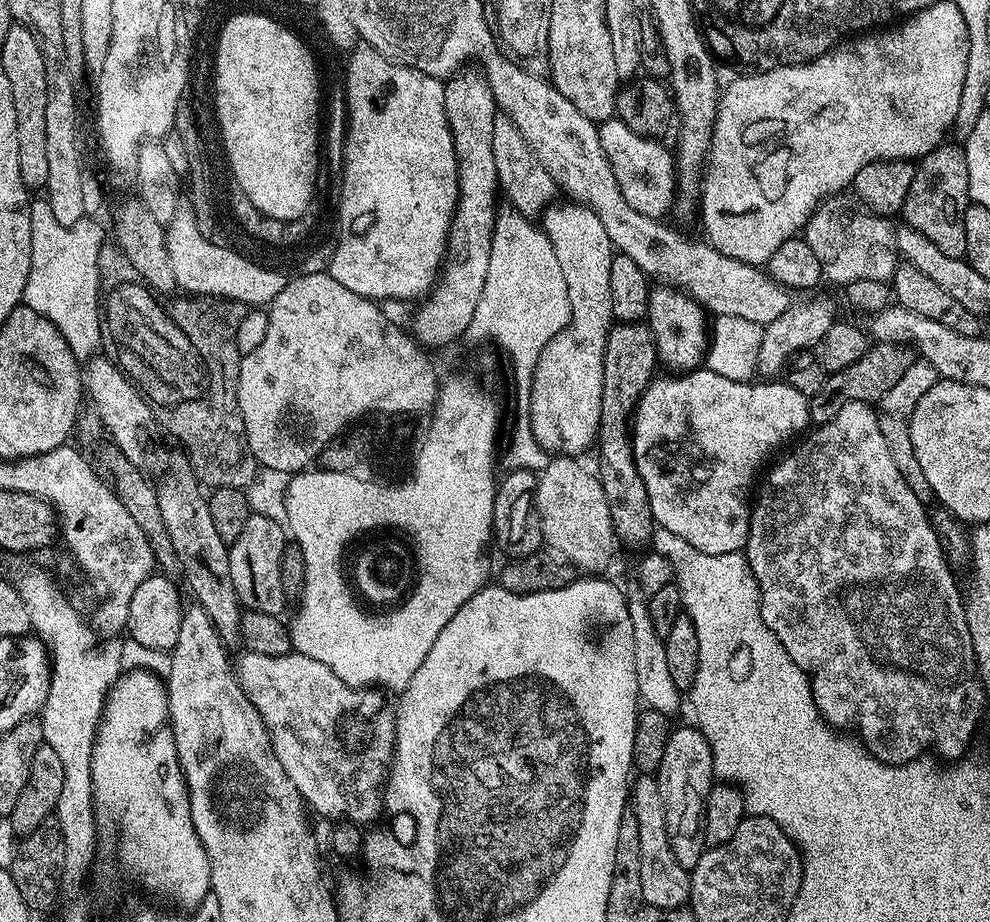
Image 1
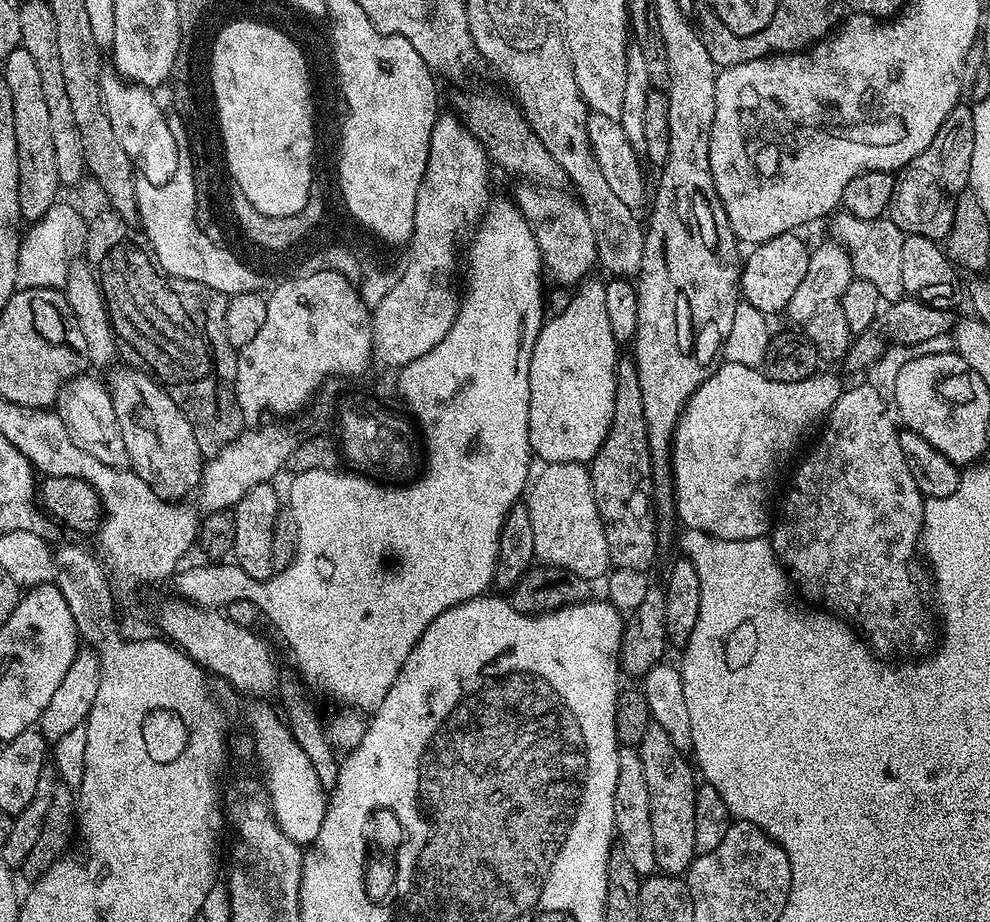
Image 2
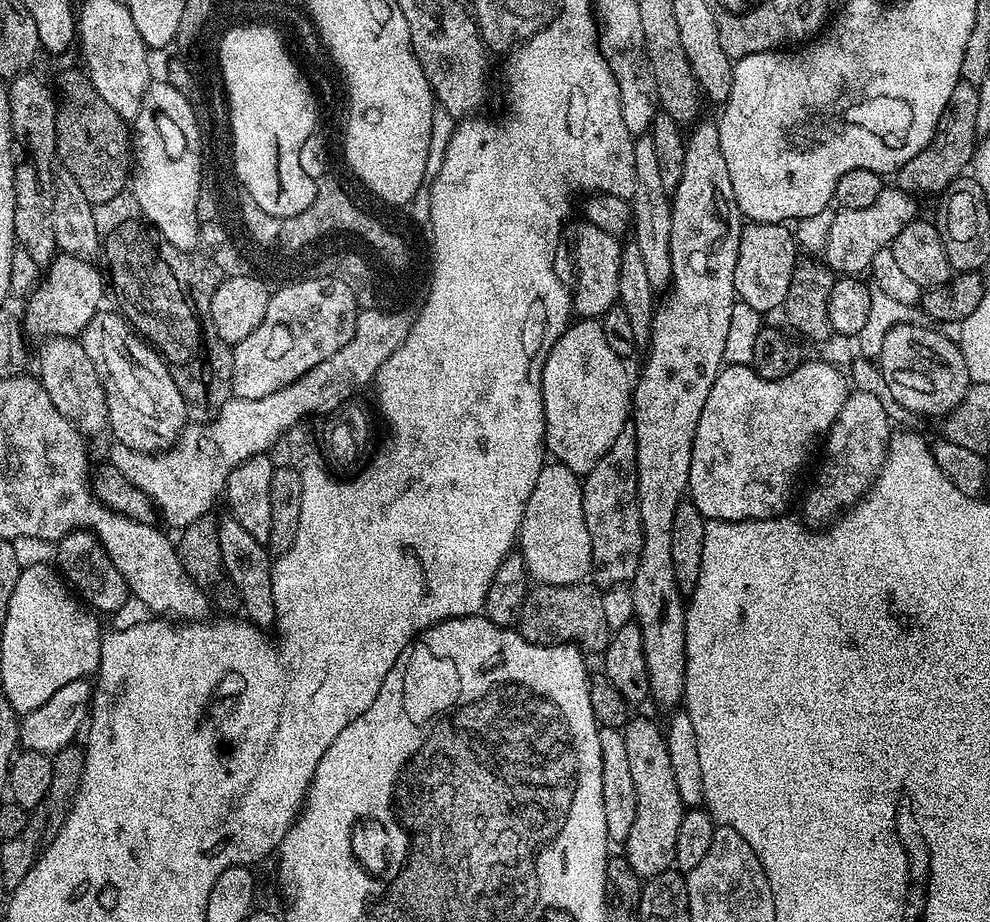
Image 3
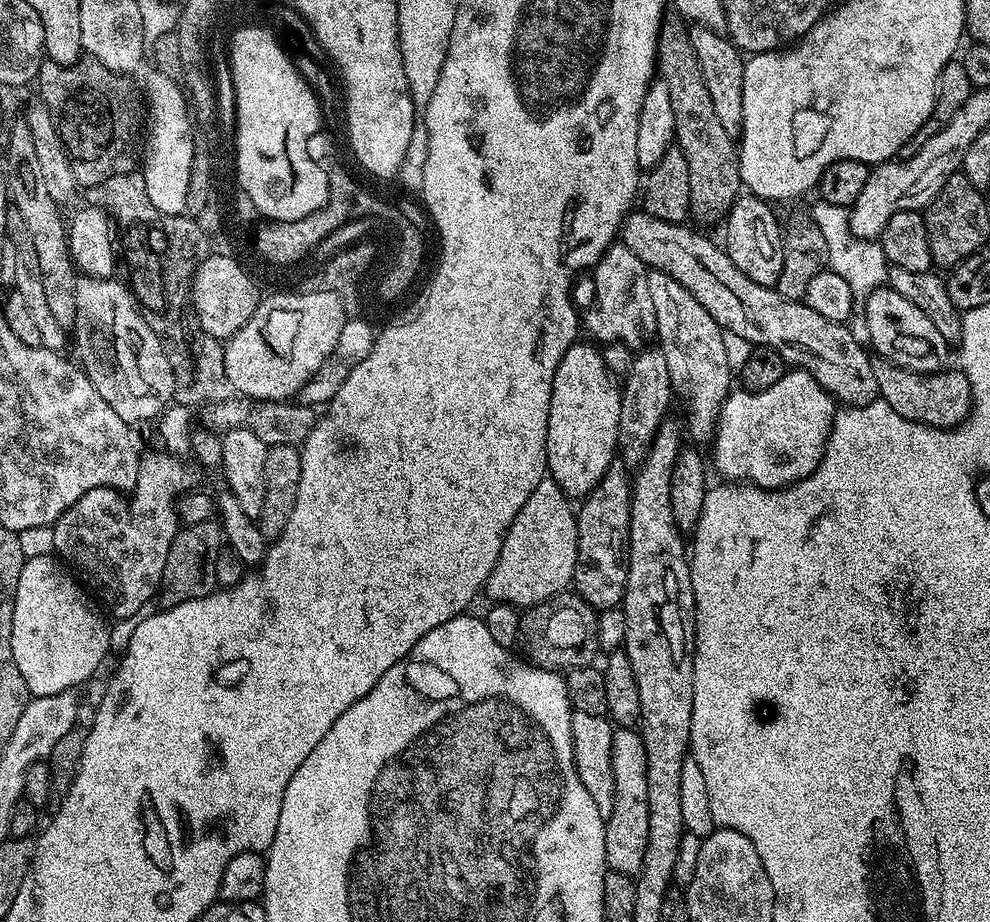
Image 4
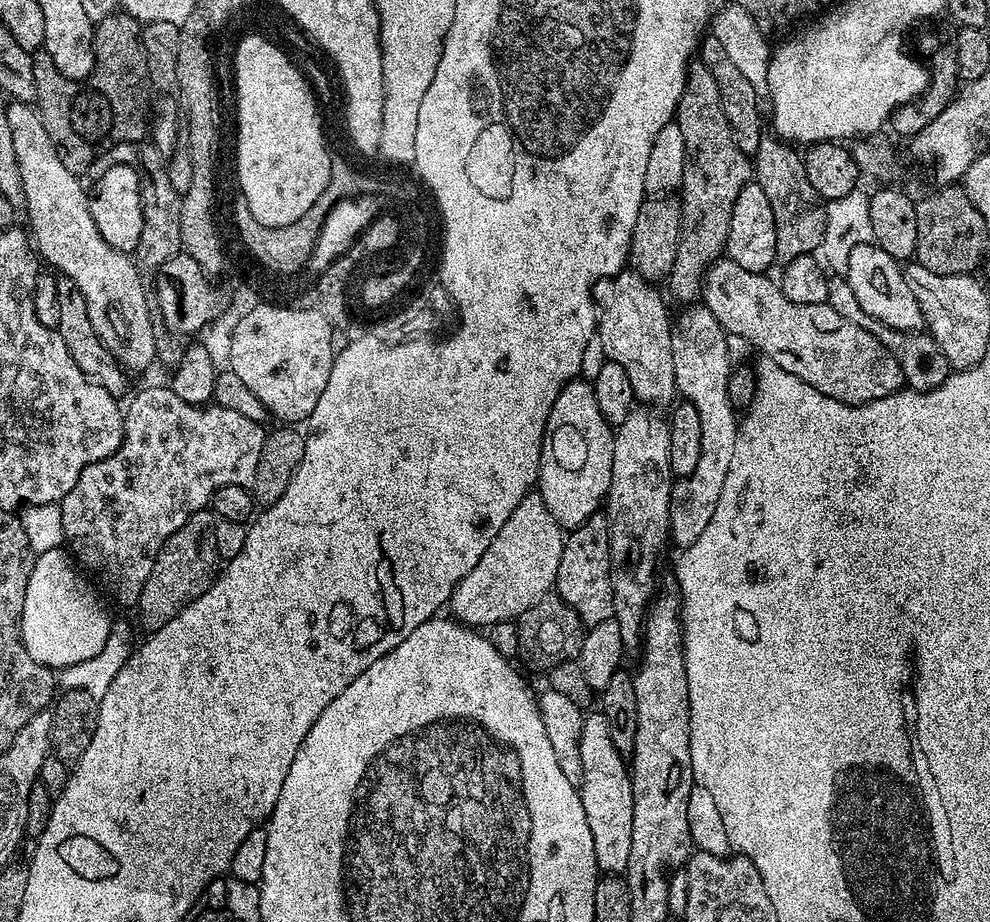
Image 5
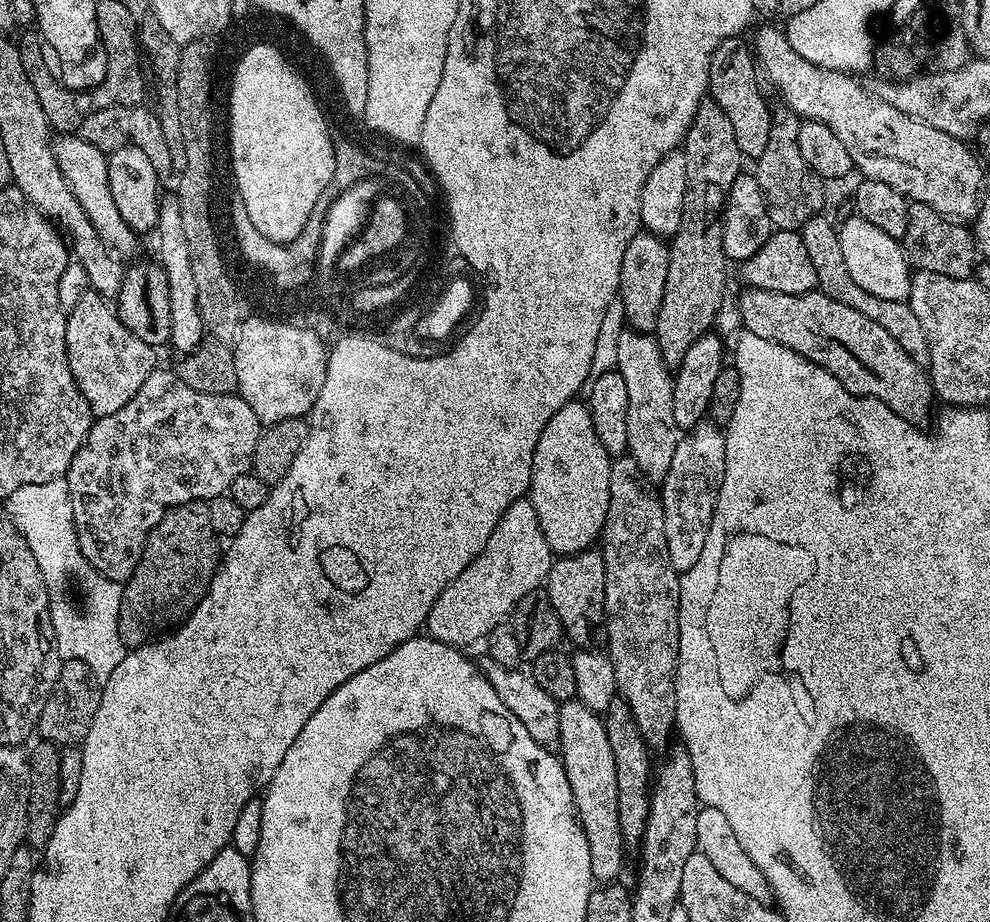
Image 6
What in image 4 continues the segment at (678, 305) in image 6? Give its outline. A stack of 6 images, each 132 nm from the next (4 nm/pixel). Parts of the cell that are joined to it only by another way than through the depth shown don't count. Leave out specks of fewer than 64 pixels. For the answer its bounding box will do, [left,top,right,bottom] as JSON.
[656,15,742,225]

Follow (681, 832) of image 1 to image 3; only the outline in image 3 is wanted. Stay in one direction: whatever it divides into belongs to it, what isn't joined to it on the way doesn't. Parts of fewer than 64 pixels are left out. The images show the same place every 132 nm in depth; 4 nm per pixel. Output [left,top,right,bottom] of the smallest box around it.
[622,715,686,878]

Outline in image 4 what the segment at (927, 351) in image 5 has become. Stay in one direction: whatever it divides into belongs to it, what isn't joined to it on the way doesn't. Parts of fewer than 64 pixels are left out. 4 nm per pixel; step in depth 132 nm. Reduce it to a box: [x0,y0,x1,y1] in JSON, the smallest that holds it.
[873,359,972,428]

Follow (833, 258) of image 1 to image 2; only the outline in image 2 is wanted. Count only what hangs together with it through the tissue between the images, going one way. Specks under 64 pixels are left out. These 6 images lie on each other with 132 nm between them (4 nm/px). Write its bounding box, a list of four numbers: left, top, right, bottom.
[830,210,906,304]

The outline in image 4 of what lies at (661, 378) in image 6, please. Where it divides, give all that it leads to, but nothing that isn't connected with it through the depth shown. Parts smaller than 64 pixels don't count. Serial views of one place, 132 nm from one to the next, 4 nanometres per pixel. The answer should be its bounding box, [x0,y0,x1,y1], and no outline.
[582,242,656,346]

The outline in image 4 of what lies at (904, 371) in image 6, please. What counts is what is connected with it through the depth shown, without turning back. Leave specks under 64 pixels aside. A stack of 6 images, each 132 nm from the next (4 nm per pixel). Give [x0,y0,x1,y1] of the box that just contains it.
[619,210,878,406]

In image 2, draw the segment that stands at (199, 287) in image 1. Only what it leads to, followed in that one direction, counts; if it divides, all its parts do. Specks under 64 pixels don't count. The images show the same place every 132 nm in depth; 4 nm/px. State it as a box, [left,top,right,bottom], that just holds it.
[136,155,260,298]

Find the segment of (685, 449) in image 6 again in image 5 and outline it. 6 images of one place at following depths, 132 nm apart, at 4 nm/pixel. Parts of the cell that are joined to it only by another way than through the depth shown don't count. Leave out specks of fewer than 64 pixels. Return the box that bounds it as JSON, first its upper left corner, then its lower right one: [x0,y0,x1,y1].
[668,306,738,550]

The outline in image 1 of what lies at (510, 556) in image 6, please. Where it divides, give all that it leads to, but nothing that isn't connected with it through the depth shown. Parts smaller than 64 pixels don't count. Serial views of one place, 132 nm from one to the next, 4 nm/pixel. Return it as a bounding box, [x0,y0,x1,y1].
[536,456,618,574]

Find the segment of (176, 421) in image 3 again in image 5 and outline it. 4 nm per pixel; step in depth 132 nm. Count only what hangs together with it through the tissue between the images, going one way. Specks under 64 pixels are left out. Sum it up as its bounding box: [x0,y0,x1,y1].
[8,102,156,369]

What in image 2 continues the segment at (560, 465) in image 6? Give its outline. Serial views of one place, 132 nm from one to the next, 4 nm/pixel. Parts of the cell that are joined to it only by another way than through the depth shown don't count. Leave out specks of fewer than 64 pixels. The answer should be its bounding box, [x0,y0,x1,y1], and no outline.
[530,279,618,465]

